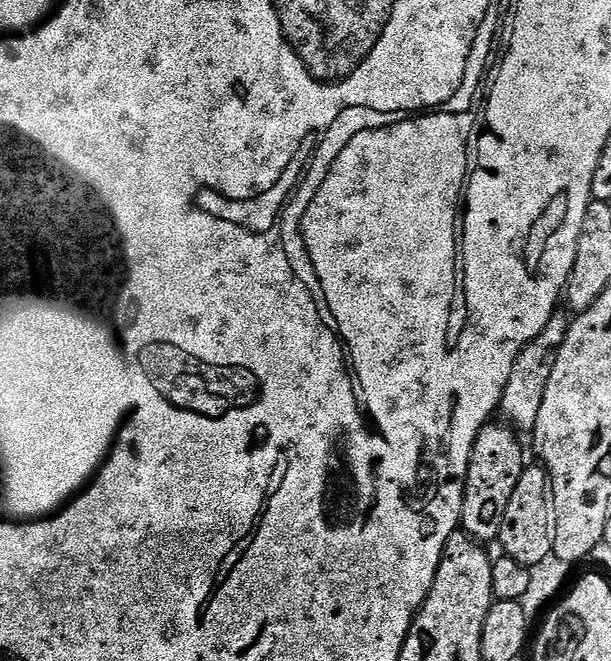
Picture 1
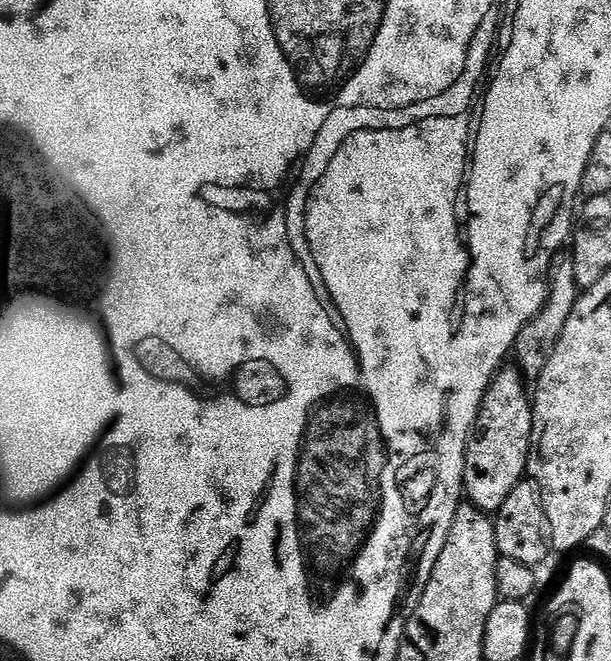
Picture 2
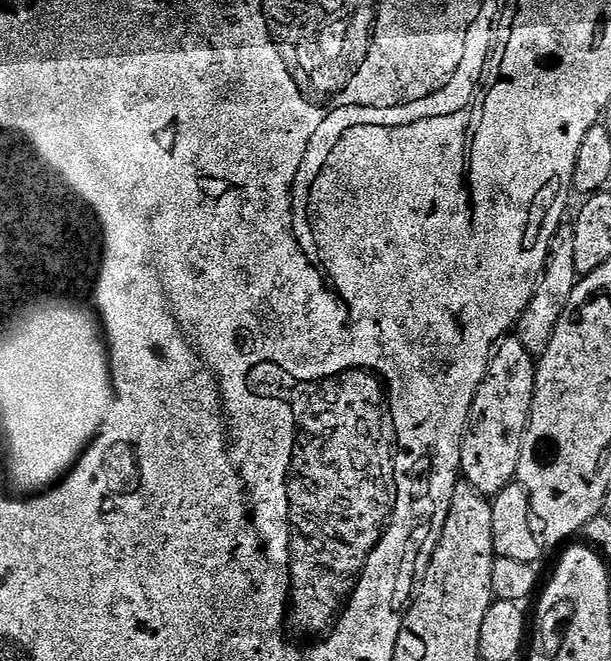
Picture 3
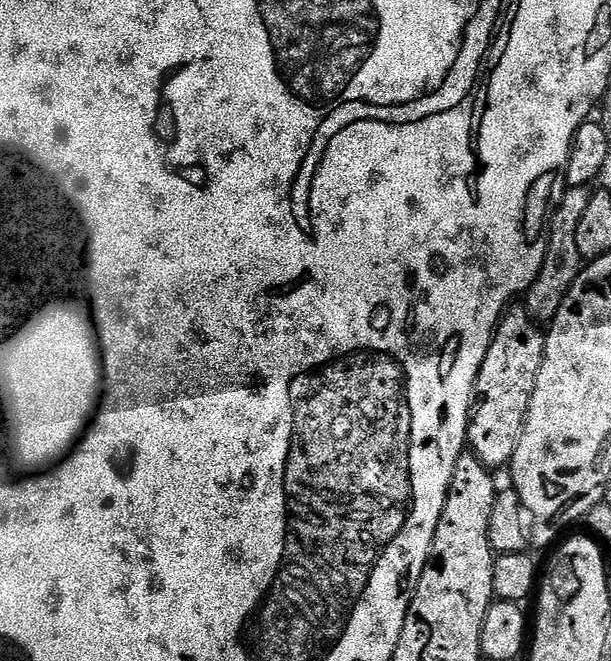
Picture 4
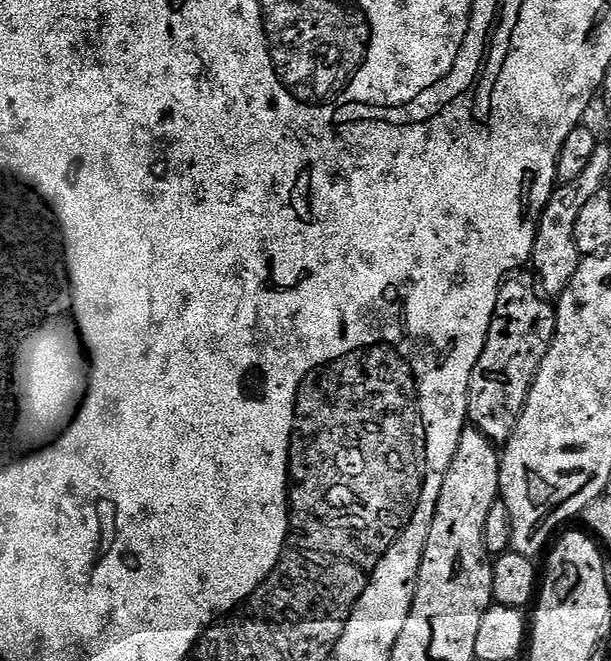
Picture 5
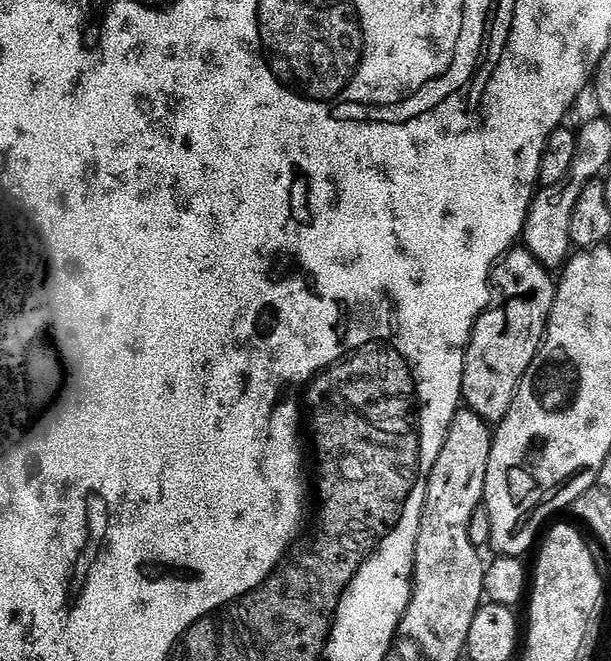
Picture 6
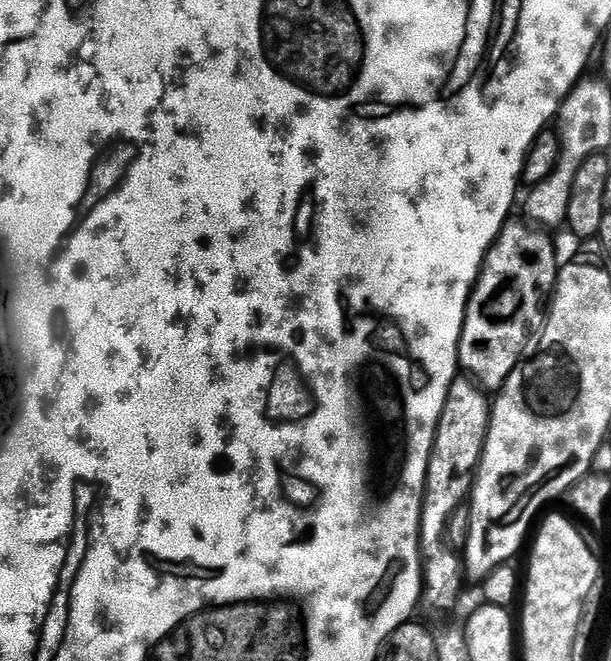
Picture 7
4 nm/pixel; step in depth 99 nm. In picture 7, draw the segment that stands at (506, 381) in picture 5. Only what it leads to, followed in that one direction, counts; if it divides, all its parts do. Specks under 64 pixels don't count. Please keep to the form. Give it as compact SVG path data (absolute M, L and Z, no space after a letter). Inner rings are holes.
M531 223L505 224L498 238L493 242L492 249L484 260L480 270L480 279L472 290L472 299L468 301L464 329L460 335L460 368L485 392L495 394L500 391L506 378L529 355L528 347L535 336L539 337L544 330L546 309L550 304L550 297L556 291L556 248L547 231L533 226Z

